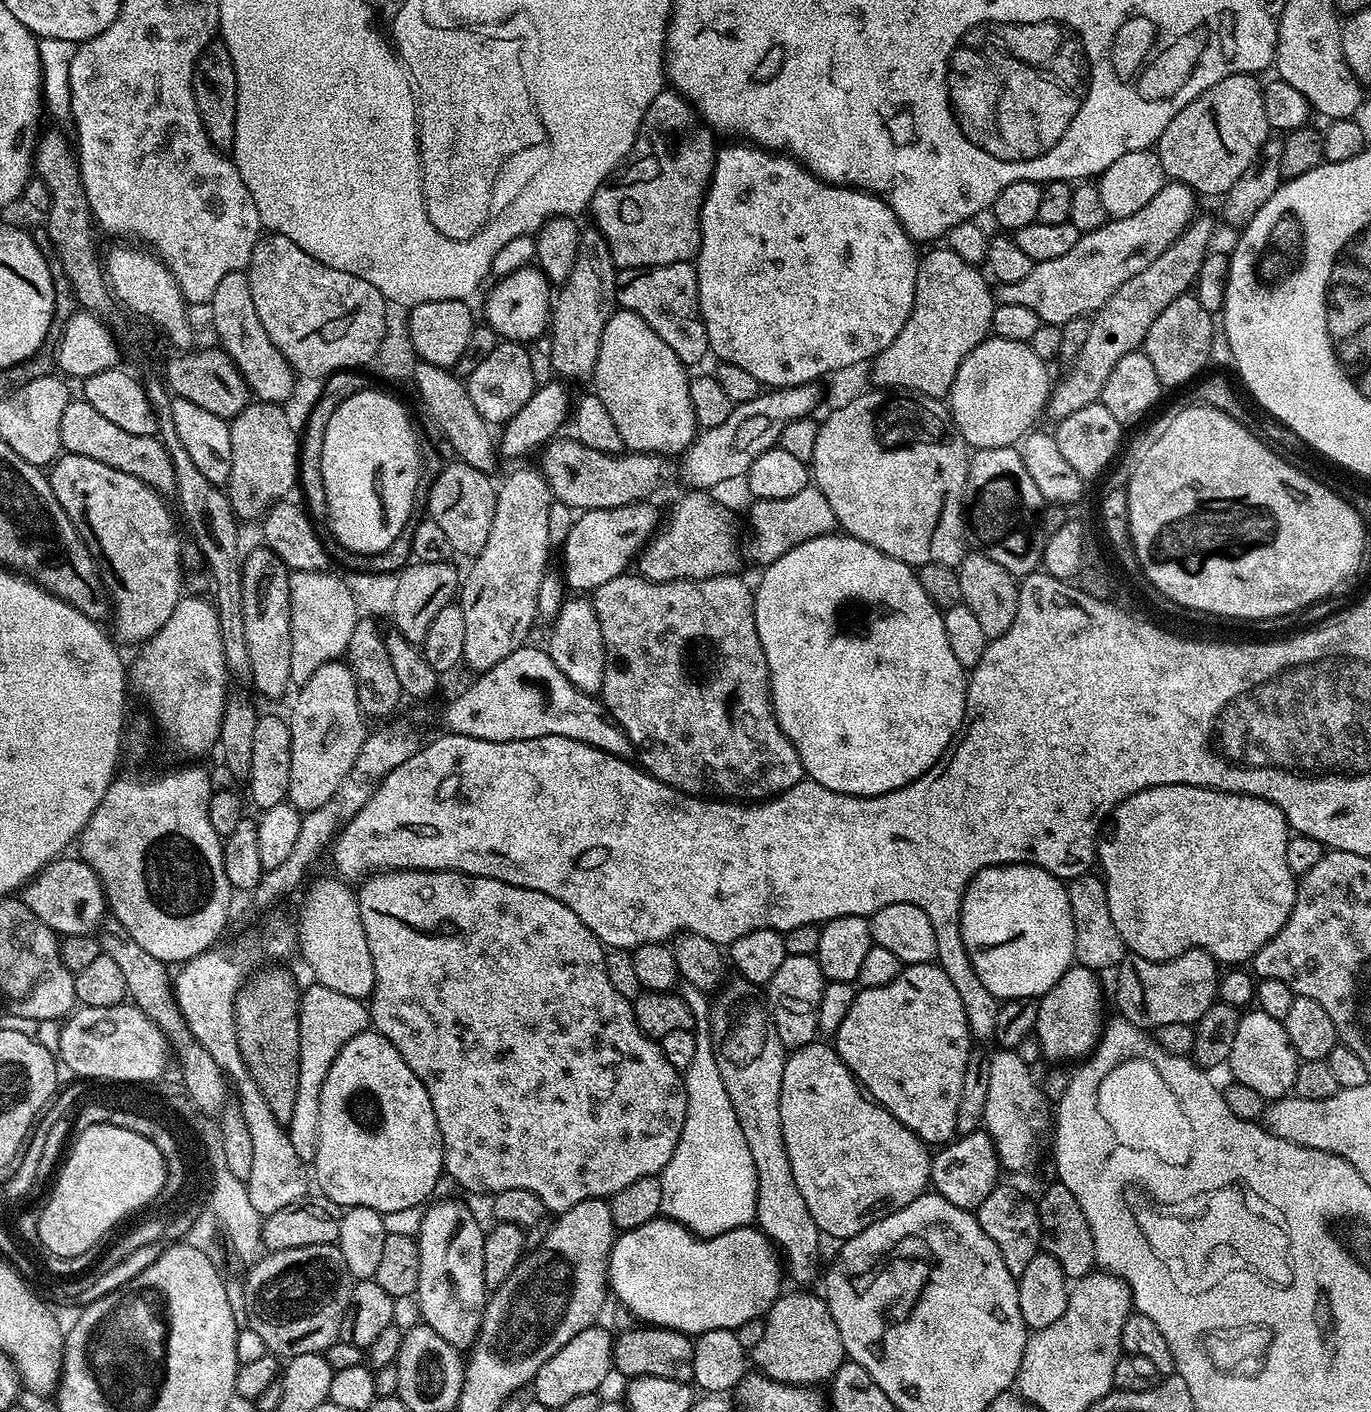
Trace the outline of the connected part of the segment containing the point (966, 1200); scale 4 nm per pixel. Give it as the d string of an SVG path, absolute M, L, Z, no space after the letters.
M977 1130L957 1135L933 1155L930 1184L935 1195L946 1198L946 1202L954 1202L954 1206L959 1208L975 1210L982 1206L982 1202L986 1202L986 1198L990 1198L990 1194L1001 1183L1000 1174L1002 1167L991 1134Z

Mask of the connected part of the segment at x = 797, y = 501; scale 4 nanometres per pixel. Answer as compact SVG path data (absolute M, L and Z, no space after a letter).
M809 488L808 490L803 491L799 494L794 494L794 496L791 498L756 500L755 503L753 503L753 505L753 508L750 509L748 512L748 528L750 531L752 531L752 533L750 533L748 536L748 552L746 548L746 556L747 559L749 556L749 558L752 559L754 563L760 564L759 566L767 566L769 564L772 564L778 559L778 557L781 557L782 554L788 553L789 550L792 549L794 546L800 545L802 542L809 540L810 538L822 535L829 535L835 529L836 526L835 516L833 514L833 510L830 507L830 502L826 501L826 496L820 491L816 490L815 488Z

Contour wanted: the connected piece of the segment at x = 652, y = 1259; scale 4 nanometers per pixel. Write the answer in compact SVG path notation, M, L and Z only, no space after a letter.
M657 1218L637 1228L621 1231L612 1242L608 1259L608 1287L634 1315L637 1321L657 1328L673 1328L696 1338L701 1332L735 1329L742 1322L759 1320L781 1295L782 1257L775 1244L760 1231L749 1226L726 1230L726 1234L698 1238L676 1220Z

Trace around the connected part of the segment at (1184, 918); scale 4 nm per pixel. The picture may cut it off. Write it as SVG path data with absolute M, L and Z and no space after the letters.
M1167 784L1147 788L1126 798L1108 817L1096 842L1098 868L1101 868L1099 871L1106 886L1106 902L1110 902L1110 919L1114 921L1114 930L1118 930L1125 949L1131 955L1147 960L1172 960L1186 950L1201 948L1221 965L1247 965L1256 957L1258 950L1262 950L1262 946L1266 946L1266 942L1270 942L1270 938L1274 938L1274 934L1286 926L1286 918L1290 918L1290 910L1294 910L1298 877L1292 873L1290 866L1286 866L1286 842L1289 835L1290 829L1282 810L1257 796L1219 792L1202 786Z

